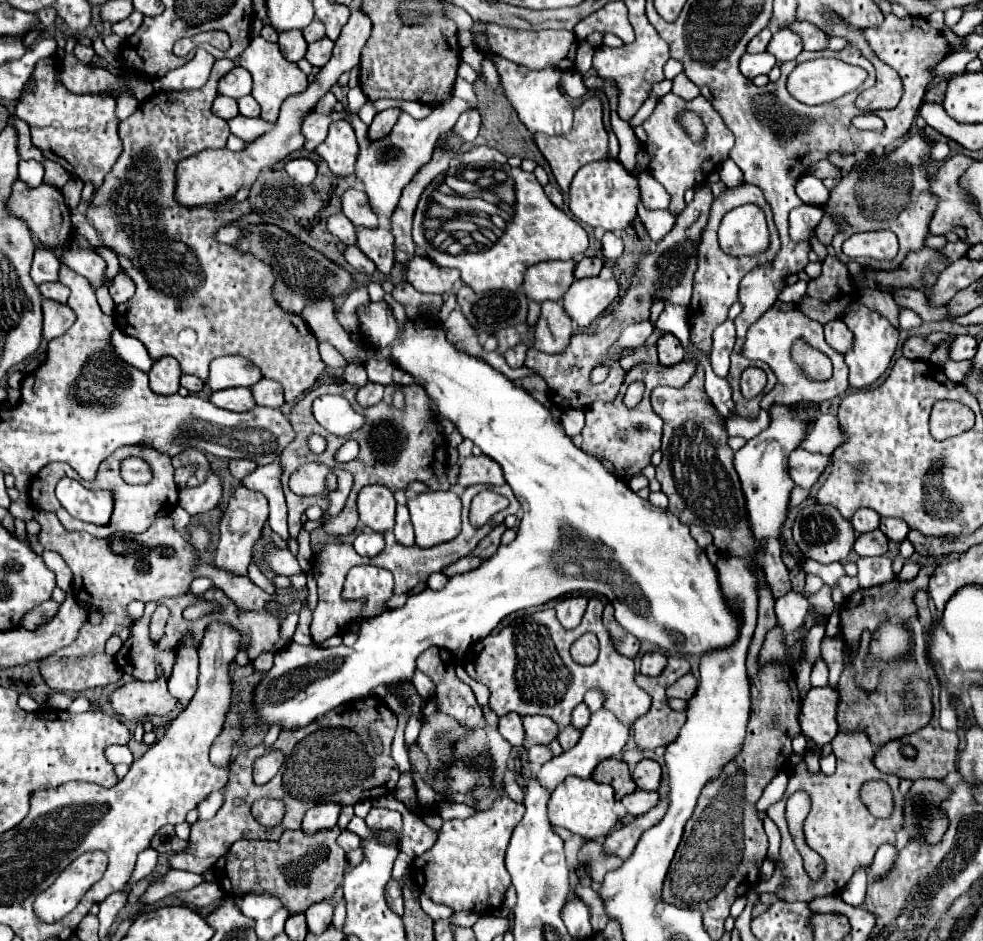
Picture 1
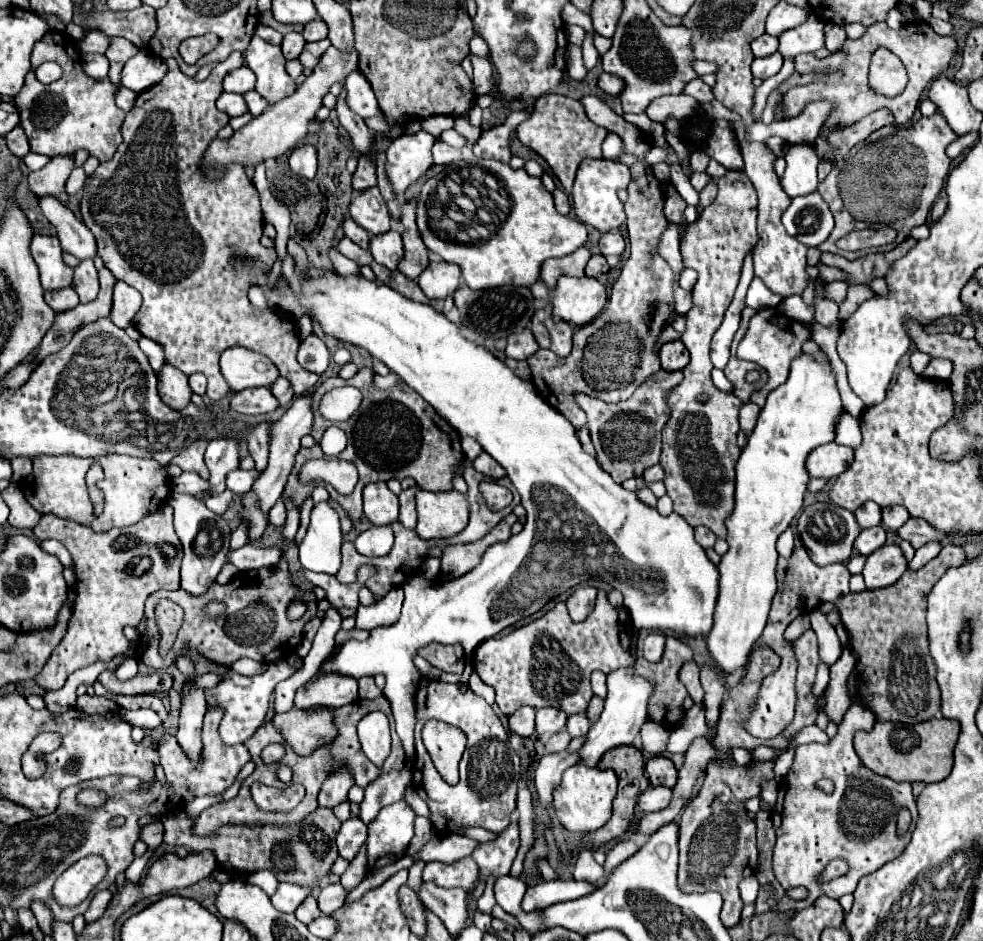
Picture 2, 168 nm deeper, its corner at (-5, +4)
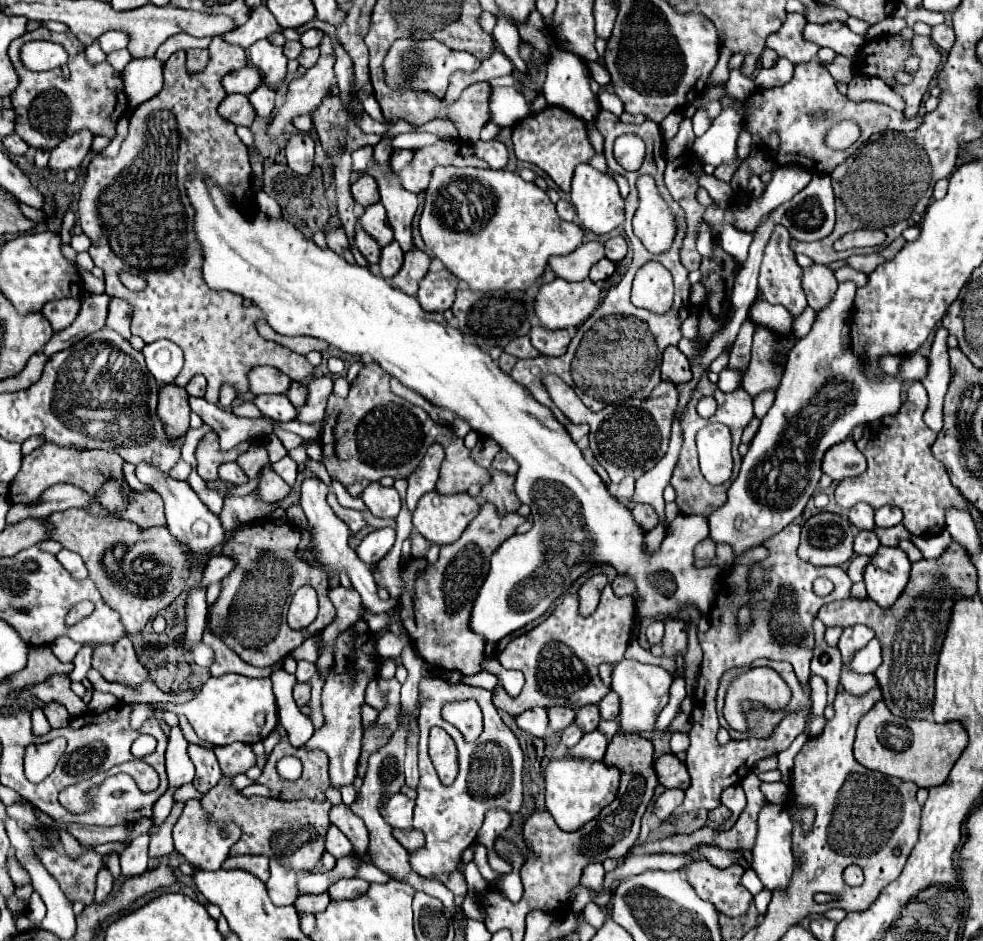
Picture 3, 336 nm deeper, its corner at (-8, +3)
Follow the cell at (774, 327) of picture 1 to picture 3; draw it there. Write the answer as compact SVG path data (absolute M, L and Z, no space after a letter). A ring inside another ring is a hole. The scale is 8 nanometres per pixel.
M757 327L757 333L753 335L753 347L751 347L751 363L743 375L741 387L751 395L759 395L761 391L775 389L781 381L783 375L783 365L775 363L773 357L773 343L775 343L775 333Z

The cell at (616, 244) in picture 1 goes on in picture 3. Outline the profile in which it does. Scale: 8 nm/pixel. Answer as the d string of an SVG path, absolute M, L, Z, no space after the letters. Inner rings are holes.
M615 235L611 237L607 243L605 243L605 253L607 253L607 259L611 261L621 261L625 255L627 255L627 239L623 235Z

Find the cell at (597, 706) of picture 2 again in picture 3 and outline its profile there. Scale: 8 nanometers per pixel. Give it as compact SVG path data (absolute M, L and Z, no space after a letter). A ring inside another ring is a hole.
M609 693L601 703L599 703L599 711L601 711L601 717L611 721L615 717L619 717L619 711L621 711L621 701L617 697L617 693Z

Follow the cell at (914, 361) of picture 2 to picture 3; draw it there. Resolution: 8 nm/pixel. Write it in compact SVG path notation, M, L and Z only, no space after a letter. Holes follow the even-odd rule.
M881 357L881 361L879 361L881 371L883 371L885 375L897 375L899 363L901 363L901 357Z

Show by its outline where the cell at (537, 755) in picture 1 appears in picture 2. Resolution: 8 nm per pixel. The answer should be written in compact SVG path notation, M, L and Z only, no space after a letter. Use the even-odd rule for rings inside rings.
M562 730L562 732L558 732L558 734L552 734L552 736L546 740L544 748L546 748L548 754L550 754L550 752L562 752L562 750L566 750L568 742L570 742L570 734L568 734L566 730Z

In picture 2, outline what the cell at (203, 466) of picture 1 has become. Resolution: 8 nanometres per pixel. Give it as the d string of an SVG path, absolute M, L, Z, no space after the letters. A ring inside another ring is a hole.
M196 440L192 446L188 446L182 454L174 456L172 464L180 466L186 472L196 472L200 478L208 478L208 470L204 464L204 450L206 450L206 442L204 440Z

